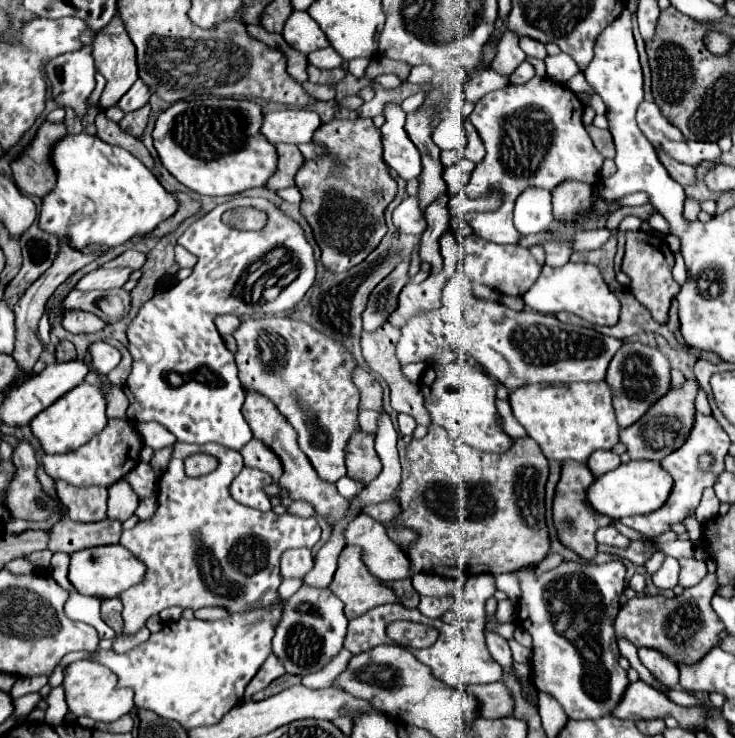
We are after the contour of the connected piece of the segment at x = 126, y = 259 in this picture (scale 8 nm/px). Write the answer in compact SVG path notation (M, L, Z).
M127 250L127 252L123 252L121 256L117 256L115 260L103 264L103 268L129 266L129 268L133 268L133 270L139 270L139 268L143 268L143 264L145 264L145 254L141 254L141 252L137 252L137 250Z

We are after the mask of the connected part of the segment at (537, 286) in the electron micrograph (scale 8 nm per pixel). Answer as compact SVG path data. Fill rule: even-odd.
M569 262L561 268L543 266L539 280L523 294L523 302L531 310L537 310L543 314L555 314L555 312L567 310L599 326L613 326L619 320L619 308L621 308L617 296L601 278L599 270L593 264L583 264L583 262L577 262L577 264Z

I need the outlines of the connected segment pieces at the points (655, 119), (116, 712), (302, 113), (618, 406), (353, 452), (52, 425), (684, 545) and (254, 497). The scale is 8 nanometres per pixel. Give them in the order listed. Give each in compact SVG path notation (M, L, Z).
M643 100L639 104L639 110L637 110L637 124L639 128L645 132L647 140L655 146L655 148L663 148L667 154L671 154L677 162L683 162L683 164L691 164L691 166L697 166L697 164L703 164L705 160L711 162L711 164L717 164L719 162L719 146L715 142L691 142L687 140L675 126L671 126L665 116L659 112L657 104L655 102L647 102Z
M79 660L69 664L63 686L67 692L67 706L75 716L89 716L95 722L115 722L133 710L133 690L121 688L115 672L111 672L103 664L91 660Z
M287 108L279 112L269 112L263 120L263 134L269 142L289 142L301 144L311 142L313 132L321 126L321 116L305 108Z
M623 342L619 352L609 364L607 370L607 384L613 390L613 406L617 414L617 422L621 428L627 428L635 424L655 400L663 398L669 392L671 386L671 364L665 354L661 354L657 348L645 346L641 342Z
M355 432L351 442L347 444L347 476L363 482L371 482L381 472L381 460L373 448L375 438Z
M83 382L71 392L67 392L65 396L61 396L57 402L53 402L49 408L39 412L31 420L31 428L33 428L33 434L39 438L39 444L45 450L45 454L73 452L107 426L105 408L107 408L107 400L101 388Z
M673 540L673 542L663 542L658 544L659 550L665 552L667 556L673 556L673 558L685 558L685 556L693 556L693 546L689 540Z
M243 468L241 474L231 484L231 496L245 506L267 512L267 510L271 510L271 502L265 492L265 488L269 484L273 484L271 476L263 474L261 470L255 470L255 468Z

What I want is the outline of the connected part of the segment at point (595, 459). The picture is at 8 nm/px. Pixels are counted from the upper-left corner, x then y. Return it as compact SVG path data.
M597 450L587 460L587 466L589 466L589 470L591 470L591 474L595 478L599 478L599 476L611 472L611 470L615 470L619 464L621 464L619 456L613 454L611 450Z

